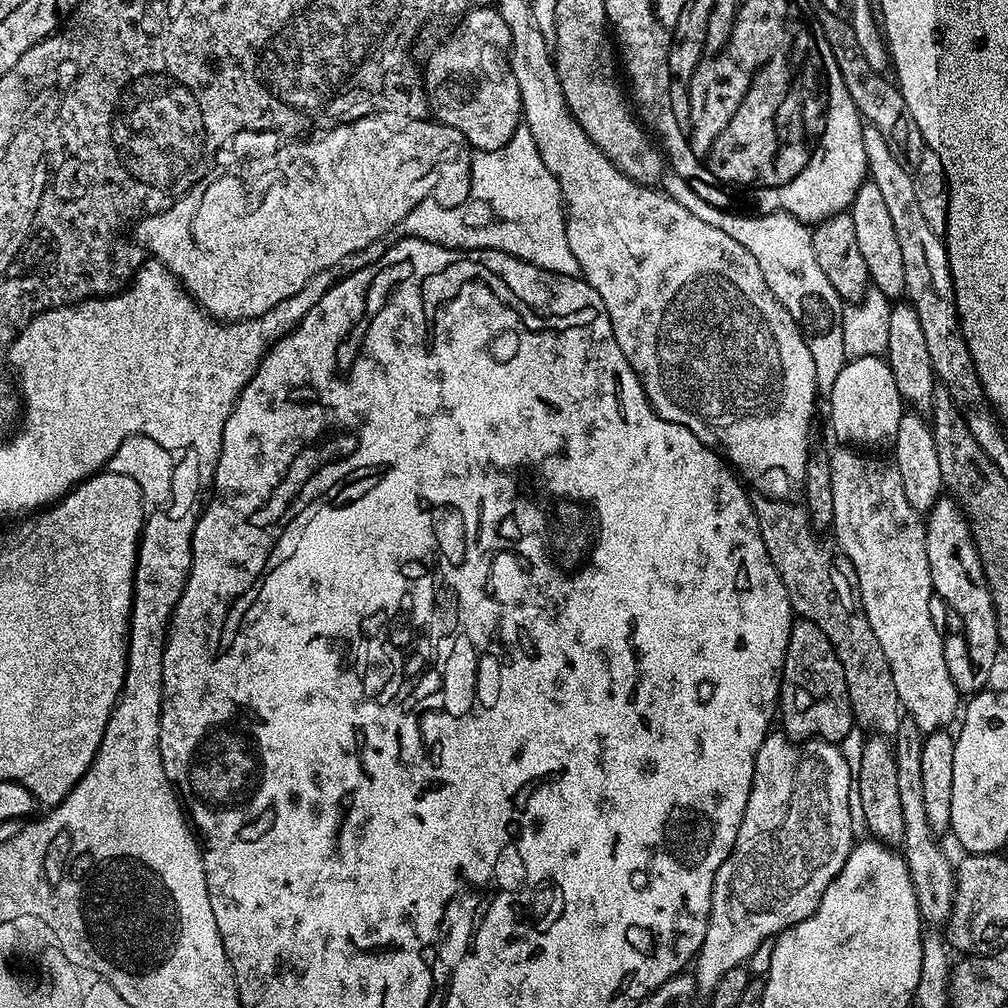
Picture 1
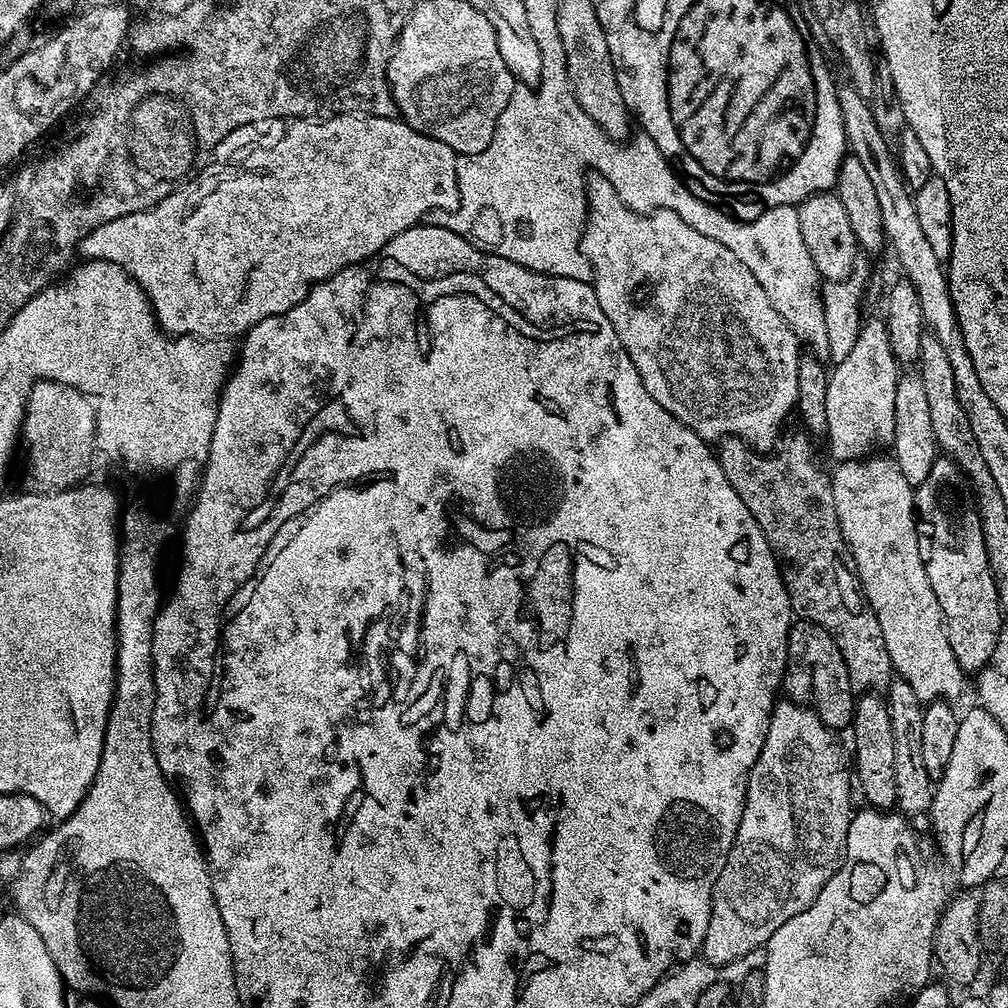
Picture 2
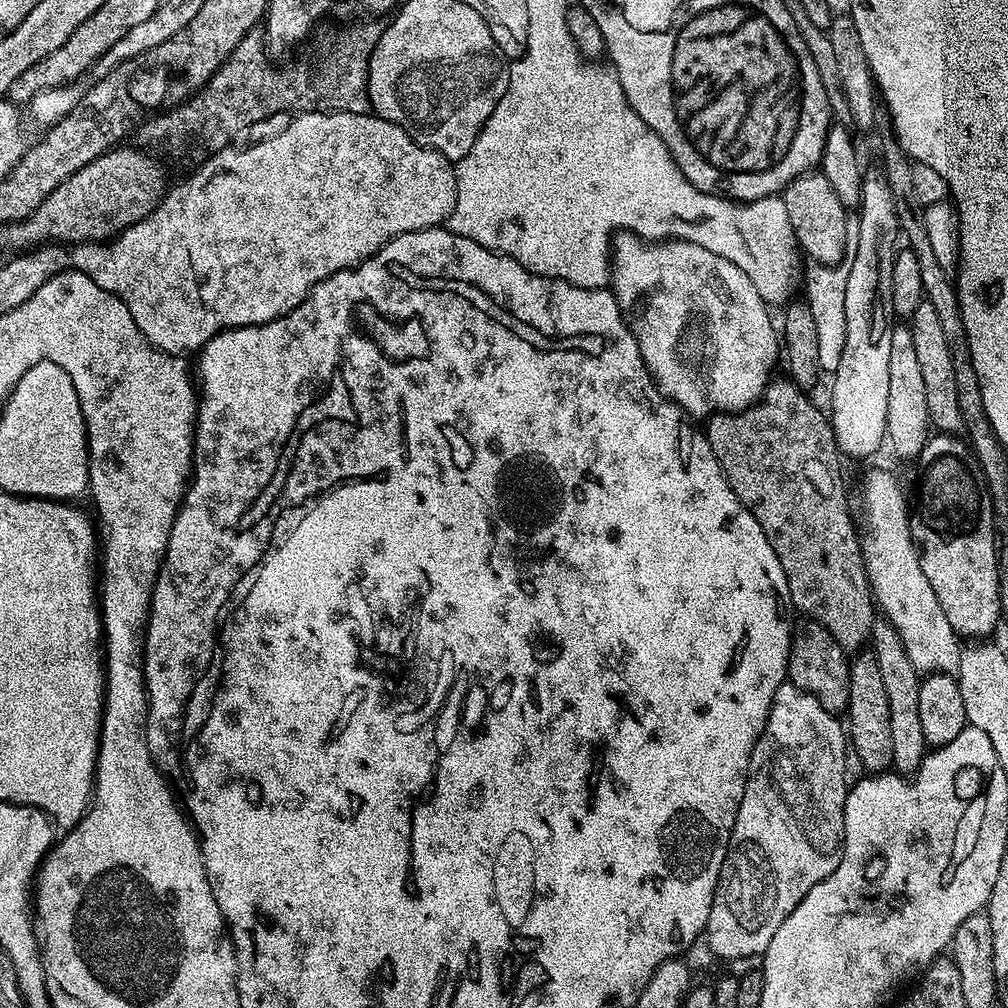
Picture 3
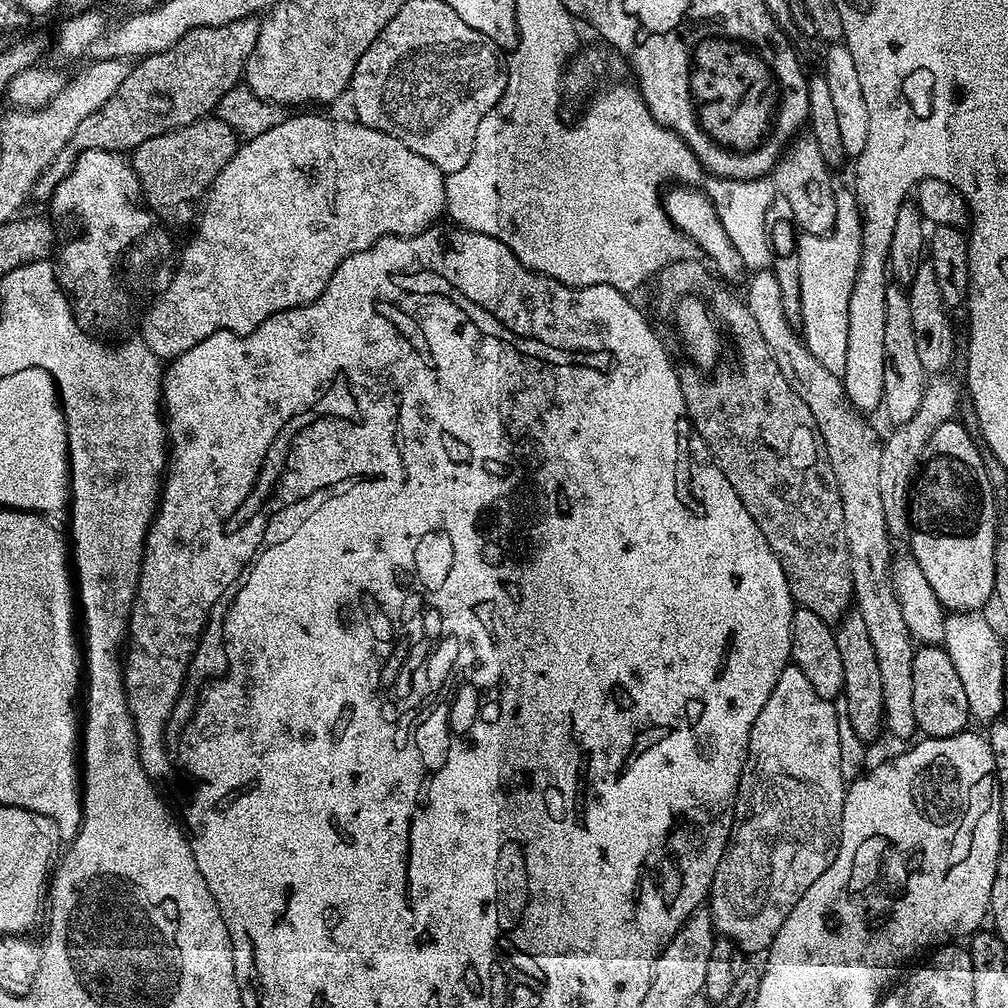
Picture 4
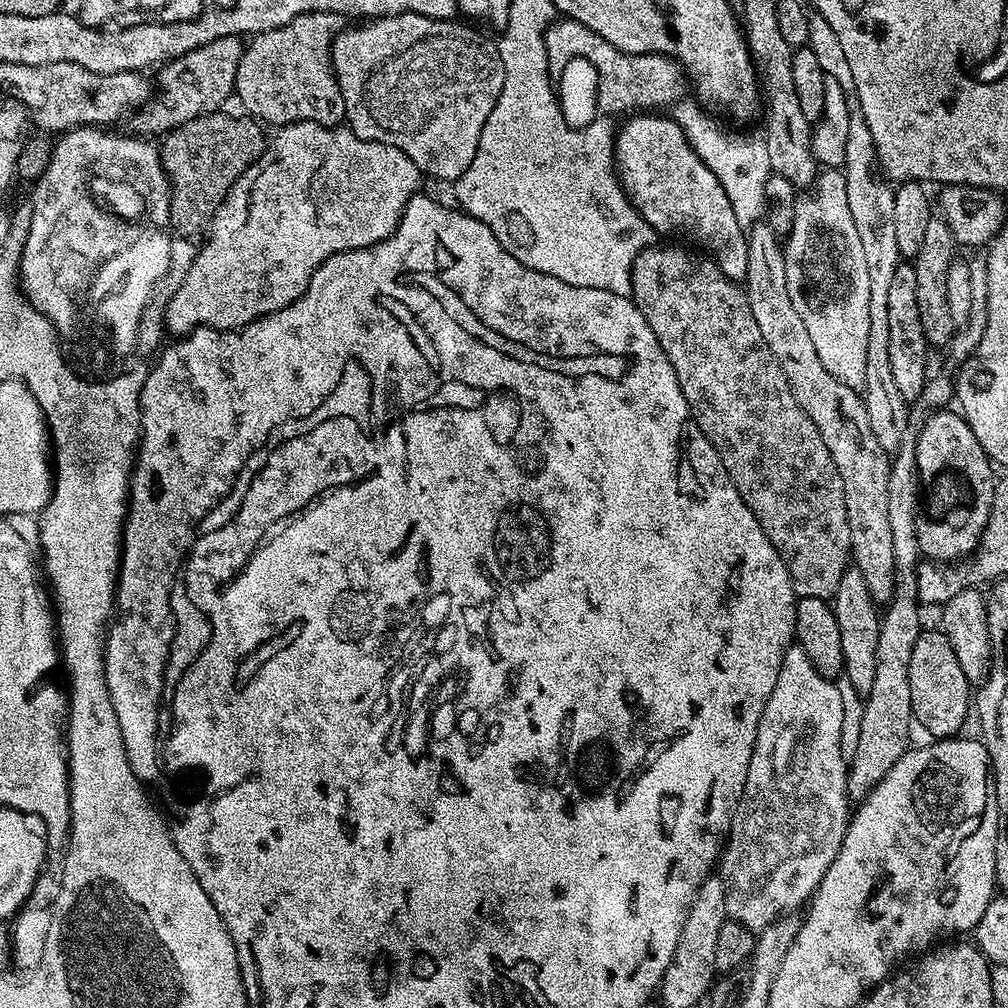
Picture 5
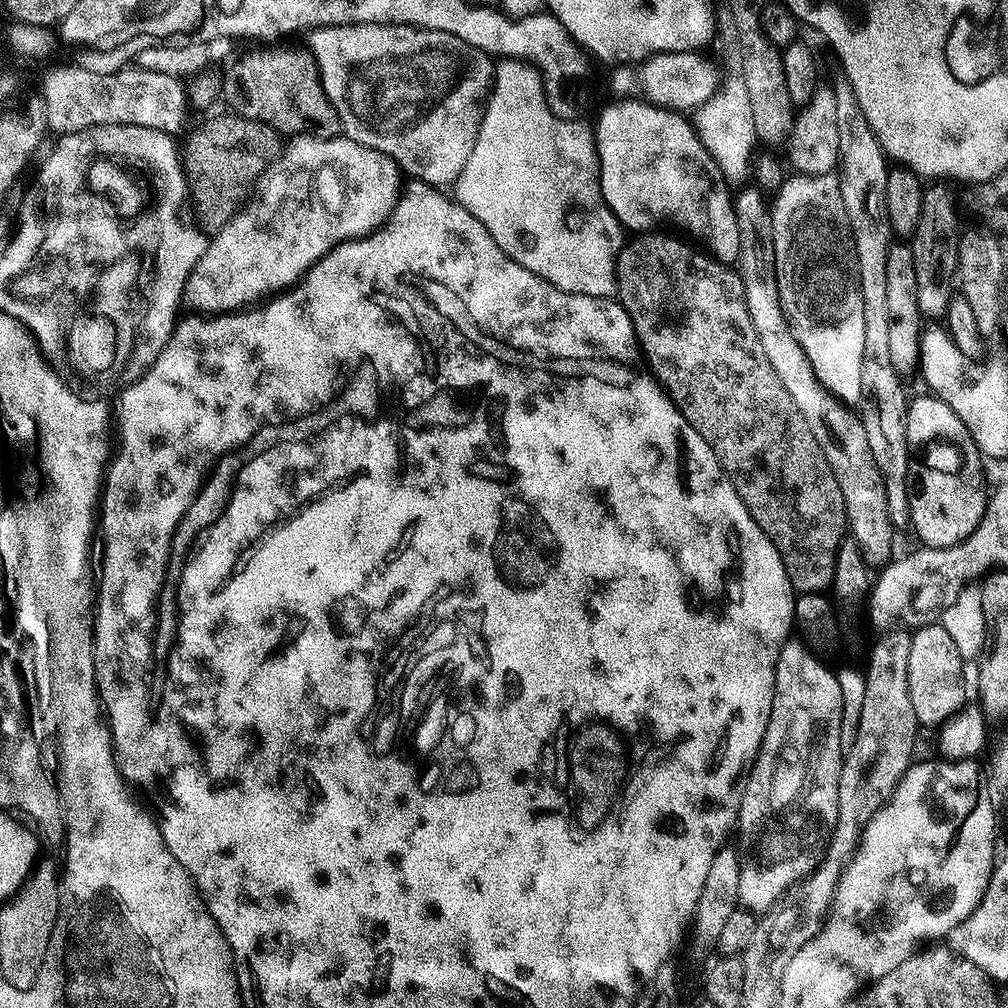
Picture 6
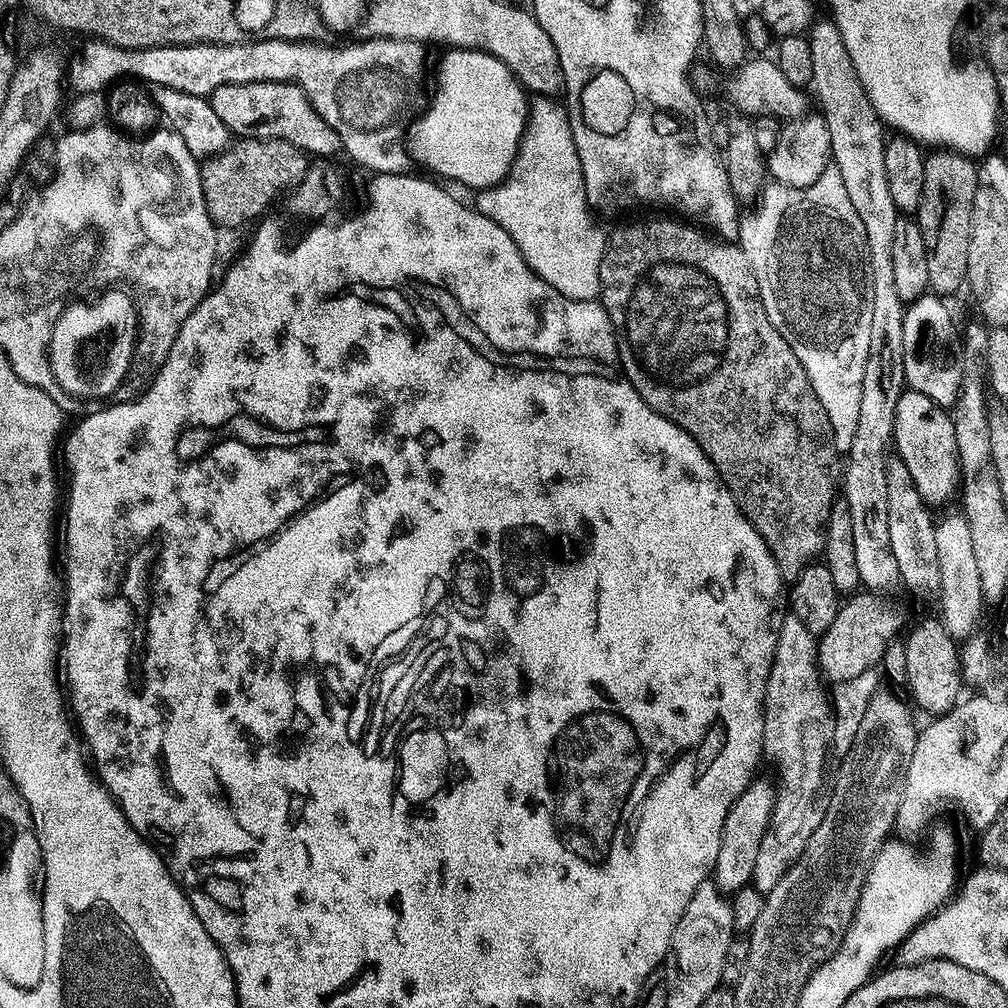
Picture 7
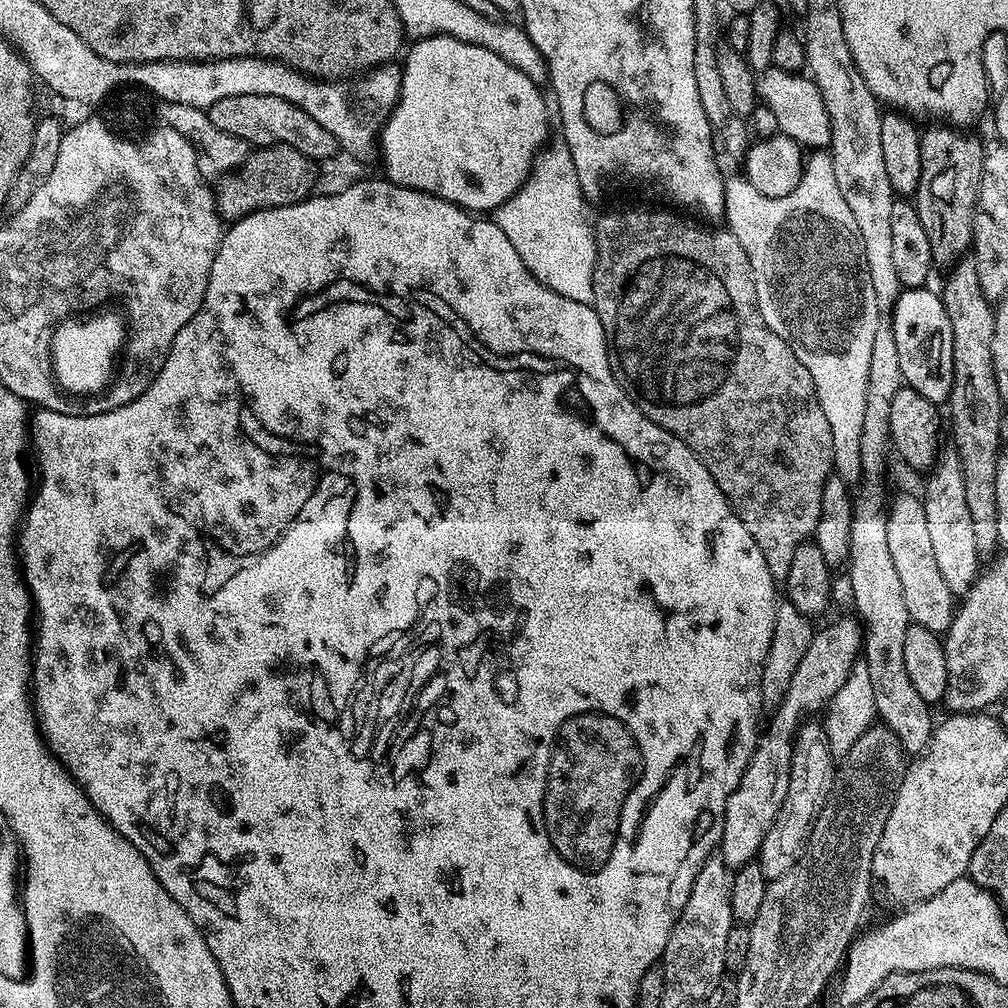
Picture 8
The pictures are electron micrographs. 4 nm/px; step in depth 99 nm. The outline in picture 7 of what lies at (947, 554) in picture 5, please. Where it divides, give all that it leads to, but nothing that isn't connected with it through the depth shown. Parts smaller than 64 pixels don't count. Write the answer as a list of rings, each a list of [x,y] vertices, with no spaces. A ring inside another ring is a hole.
[[[911,390],[900,393],[896,403],[896,417],[892,431],[895,455],[910,470],[910,478],[918,494],[929,506],[944,504],[957,495],[960,487],[960,459],[958,442],[954,438],[954,422],[945,409],[926,394]]]

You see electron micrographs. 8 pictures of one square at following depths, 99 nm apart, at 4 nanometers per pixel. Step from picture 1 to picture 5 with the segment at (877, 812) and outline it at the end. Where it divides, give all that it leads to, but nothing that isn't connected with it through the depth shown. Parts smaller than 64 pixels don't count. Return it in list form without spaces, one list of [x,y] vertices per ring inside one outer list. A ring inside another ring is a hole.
[[[854,566],[844,569],[842,579],[838,581],[838,590],[832,595],[830,603],[834,610],[834,618],[838,622],[838,635],[842,641],[843,679],[848,680],[850,686],[854,686],[857,695],[863,698],[870,694],[870,686],[874,686],[881,613],[872,595],[866,590],[866,580],[862,578],[862,572]]]

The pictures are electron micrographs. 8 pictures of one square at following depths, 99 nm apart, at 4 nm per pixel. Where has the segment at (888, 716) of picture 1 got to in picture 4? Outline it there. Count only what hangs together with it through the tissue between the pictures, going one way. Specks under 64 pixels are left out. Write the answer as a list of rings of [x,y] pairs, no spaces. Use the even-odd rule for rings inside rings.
[[[716,292],[710,299],[710,312],[725,329],[732,328],[732,344],[740,359],[740,369],[724,372],[713,380],[708,377],[711,375],[696,370],[685,371],[680,377],[680,385],[688,419],[706,442],[726,482],[734,486],[734,494],[742,498],[742,506],[746,506],[750,518],[754,518],[758,530],[762,530],[762,538],[766,538],[770,550],[774,550],[782,566],[782,574],[786,574],[793,605],[814,610],[818,618],[835,626],[854,604],[850,546],[846,546],[842,498],[838,494],[822,434],[818,434],[818,422],[814,422],[810,406],[790,390],[790,382],[786,382],[782,370],[778,370],[778,362],[774,362],[774,354],[770,354],[770,346],[766,346],[766,338],[762,338],[758,322],[754,322],[754,314],[750,314],[747,303],[728,292]]]

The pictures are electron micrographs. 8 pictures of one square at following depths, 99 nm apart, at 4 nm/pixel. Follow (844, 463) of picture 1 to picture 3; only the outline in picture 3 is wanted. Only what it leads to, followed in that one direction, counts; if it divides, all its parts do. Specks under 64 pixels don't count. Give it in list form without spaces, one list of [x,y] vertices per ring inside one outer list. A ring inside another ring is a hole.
[[[872,468],[864,476],[864,528],[868,531],[868,540],[863,541],[862,555],[864,557],[864,572],[868,575],[868,585],[871,589],[874,604],[882,613],[883,619],[888,620],[898,630],[898,638],[902,638],[902,646],[906,646],[906,654],[910,662],[914,662],[916,671],[921,674],[947,672],[956,674],[960,671],[960,654],[962,651],[961,637],[957,636],[954,626],[950,626],[946,613],[938,603],[930,582],[926,582],[926,574],[922,574],[918,545],[912,539],[910,530],[909,501],[904,501],[900,484],[884,468]]]

